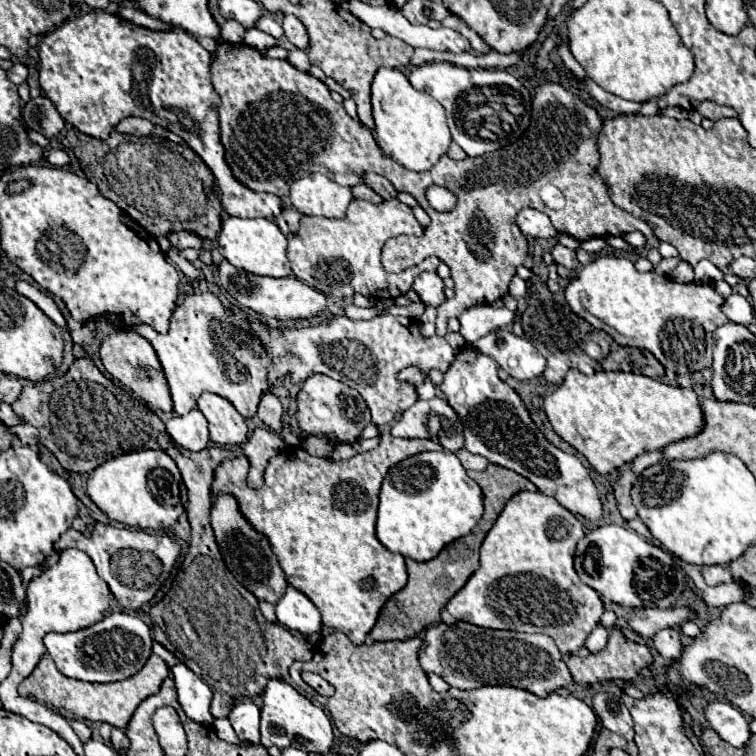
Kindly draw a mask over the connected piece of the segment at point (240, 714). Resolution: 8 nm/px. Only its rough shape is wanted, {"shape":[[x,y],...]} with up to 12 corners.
{"shape":[[242,700],[228,720],[238,738],[260,740],[260,708]]}

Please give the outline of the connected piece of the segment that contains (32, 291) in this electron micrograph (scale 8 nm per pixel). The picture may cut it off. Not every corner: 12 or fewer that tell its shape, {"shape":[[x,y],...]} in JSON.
{"shape":[[19,279],[16,290],[30,298],[60,328],[66,320],[52,298]]}

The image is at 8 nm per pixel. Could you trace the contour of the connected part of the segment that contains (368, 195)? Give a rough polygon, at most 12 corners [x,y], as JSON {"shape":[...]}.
{"shape":[[366,184],[354,186],[354,198],[380,204],[382,198]]}

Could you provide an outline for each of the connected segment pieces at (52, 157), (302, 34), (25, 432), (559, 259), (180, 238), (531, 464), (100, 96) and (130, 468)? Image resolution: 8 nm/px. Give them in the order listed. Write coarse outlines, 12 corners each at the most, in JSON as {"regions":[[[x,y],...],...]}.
{"regions":[[[50,150],[48,162],[56,168],[68,166],[64,150]],[[284,16],[284,36],[300,50],[308,48],[304,24]],[[32,424],[10,426],[22,444],[34,448],[38,430]],[[554,246],[552,256],[556,264],[570,270],[580,268],[576,252],[562,246]],[[188,232],[168,234],[176,248],[200,248],[202,238]],[[462,346],[438,386],[464,448],[572,514],[602,502],[492,356]],[[90,10],[40,40],[40,86],[108,140],[140,116],[206,162],[222,206],[278,218],[224,162],[210,52]],[[164,450],[122,454],[90,474],[116,522],[170,528],[184,512]]]}

